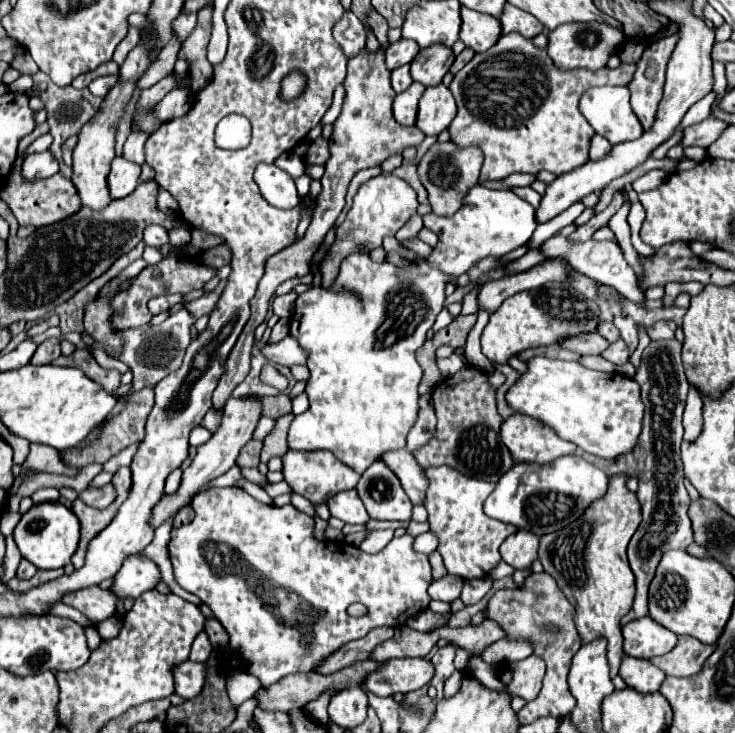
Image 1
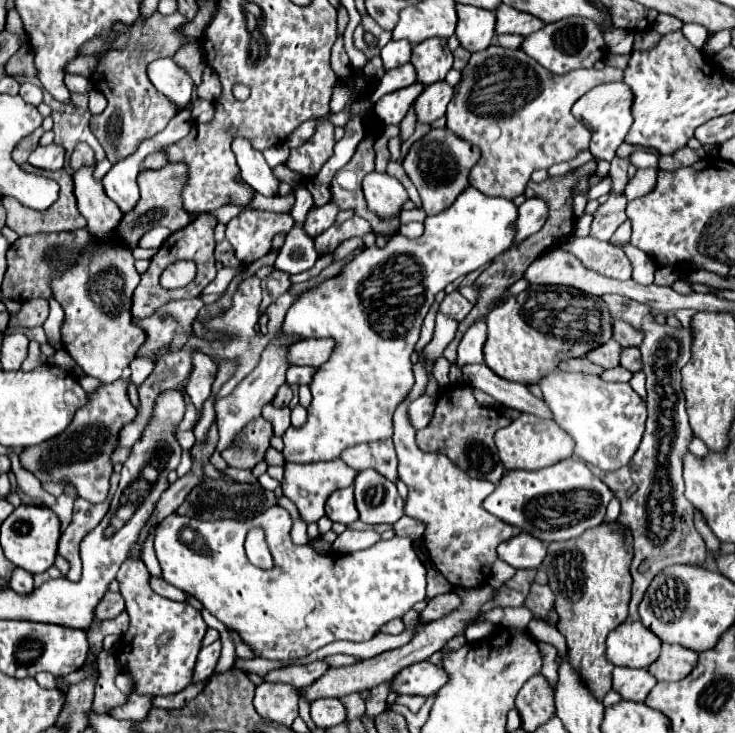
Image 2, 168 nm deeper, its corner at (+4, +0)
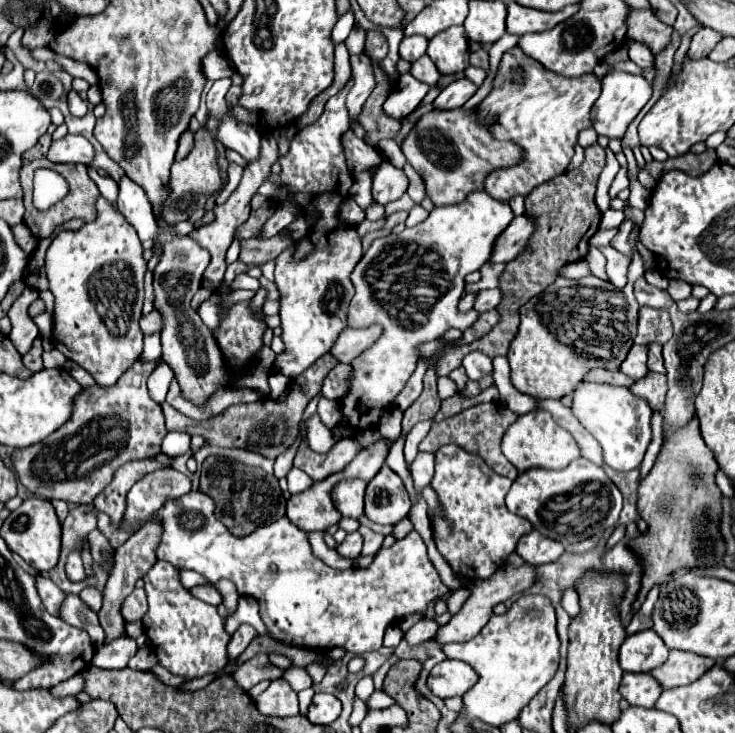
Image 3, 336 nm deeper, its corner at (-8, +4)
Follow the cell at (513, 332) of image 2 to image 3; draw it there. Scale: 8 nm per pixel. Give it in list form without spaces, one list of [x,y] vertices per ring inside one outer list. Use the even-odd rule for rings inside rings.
[[[594,275],[582,279],[566,279],[560,277],[548,289],[544,289],[538,297],[530,299],[520,309],[520,331],[510,345],[508,361],[512,367],[512,385],[534,397],[534,399],[562,399],[570,395],[574,387],[578,387],[590,369],[610,369],[618,371],[620,363],[626,359],[630,347],[636,337],[638,323],[638,303],[632,293],[632,283],[624,289],[612,287],[612,283],[602,281]]]

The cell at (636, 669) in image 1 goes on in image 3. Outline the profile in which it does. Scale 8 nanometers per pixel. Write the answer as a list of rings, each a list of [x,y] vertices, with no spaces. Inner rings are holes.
[[[624,673],[618,691],[630,705],[650,709],[660,697],[662,687],[650,673]]]

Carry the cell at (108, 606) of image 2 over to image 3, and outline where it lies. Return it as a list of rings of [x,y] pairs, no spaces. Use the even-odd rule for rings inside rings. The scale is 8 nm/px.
[[[134,589],[122,603],[122,617],[126,621],[142,621],[148,611],[144,589]]]

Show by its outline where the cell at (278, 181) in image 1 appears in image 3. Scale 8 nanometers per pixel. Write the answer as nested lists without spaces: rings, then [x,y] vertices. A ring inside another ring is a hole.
[[[224,113],[222,121],[214,131],[216,141],[220,141],[226,149],[240,153],[246,161],[254,161],[260,155],[260,133],[256,127],[248,123],[236,121],[230,113]]]

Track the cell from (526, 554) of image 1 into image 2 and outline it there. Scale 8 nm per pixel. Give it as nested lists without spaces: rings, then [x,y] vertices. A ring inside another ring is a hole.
[[[520,533],[498,547],[498,557],[514,569],[536,569],[546,555],[544,543],[528,533]]]

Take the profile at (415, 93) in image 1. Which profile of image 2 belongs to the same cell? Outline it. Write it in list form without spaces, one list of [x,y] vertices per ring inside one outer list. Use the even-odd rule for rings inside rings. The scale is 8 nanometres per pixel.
[[[412,83],[410,87],[404,87],[400,91],[394,91],[394,93],[388,93],[384,95],[376,105],[374,105],[374,111],[378,115],[378,119],[384,123],[384,125],[400,125],[402,119],[406,117],[408,109],[412,107],[414,99],[422,93],[424,85],[422,83]]]

